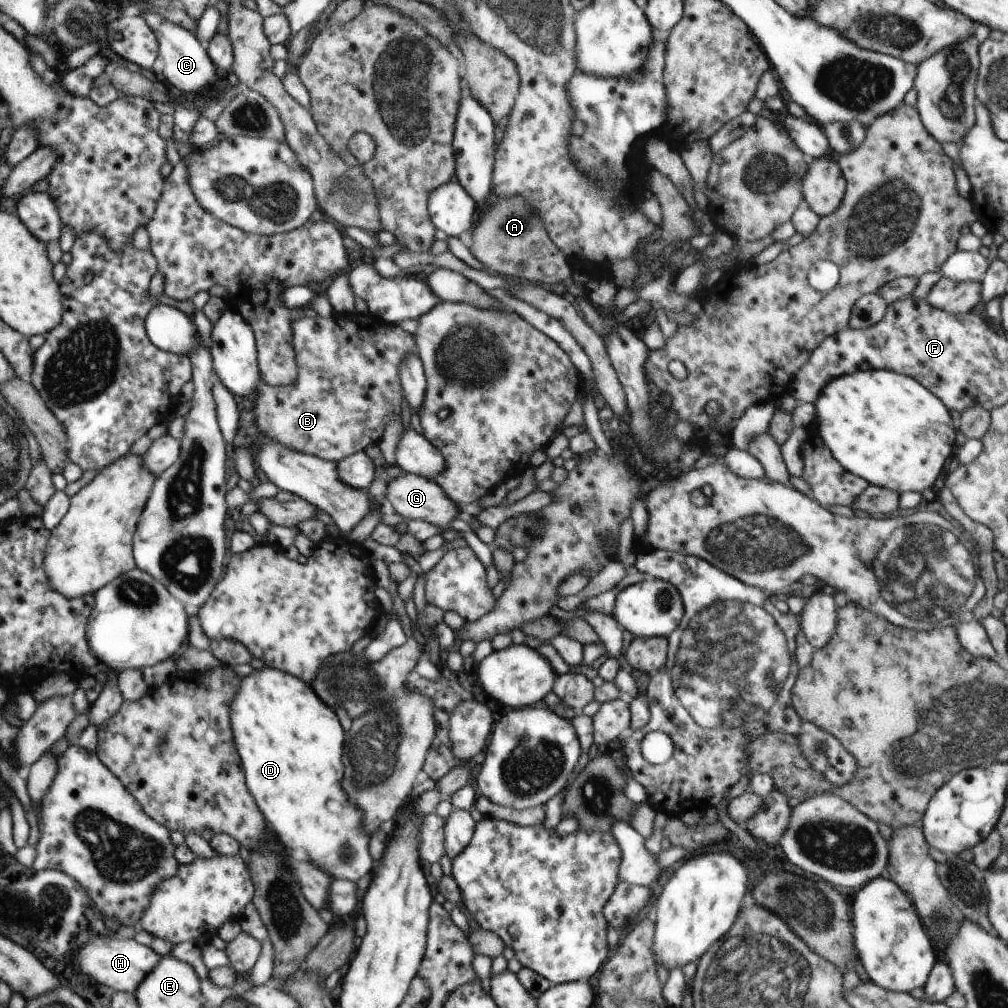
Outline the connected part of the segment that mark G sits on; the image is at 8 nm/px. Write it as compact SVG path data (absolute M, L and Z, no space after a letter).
M404 473L388 481L386 488L386 498L392 503L398 514L401 514L407 520L423 520L428 524L434 524L436 528L445 530L450 528L450 524L460 514L459 505L452 502L446 492L434 482L433 479L424 478L414 473Z

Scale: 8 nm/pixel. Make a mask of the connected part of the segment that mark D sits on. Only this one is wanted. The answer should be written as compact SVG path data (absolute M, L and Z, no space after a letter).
M267 667L242 677L240 688L232 700L231 722L247 787L267 820L267 828L274 830L281 845L288 852L303 848L310 863L331 879L356 882L370 874L375 866L368 852L371 835L362 830L362 812L350 804L348 794L342 788L345 732L333 709L303 680Z

